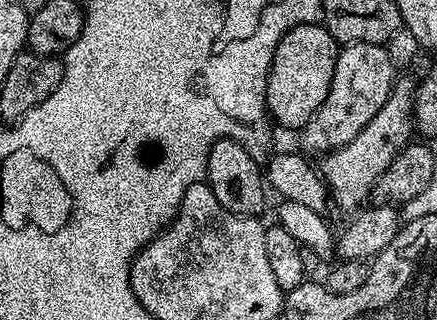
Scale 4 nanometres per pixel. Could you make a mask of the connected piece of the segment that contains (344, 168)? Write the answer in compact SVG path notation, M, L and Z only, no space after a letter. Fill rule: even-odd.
M409 74L398 75L383 110L379 110L379 114L375 114L375 118L371 118L371 122L367 122L367 126L347 142L347 146L324 153L322 160L325 161L319 164L319 171L328 195L333 204L337 203L348 214L356 213L370 203L377 179L414 139L413 95L417 93L417 86L418 81L412 80Z

